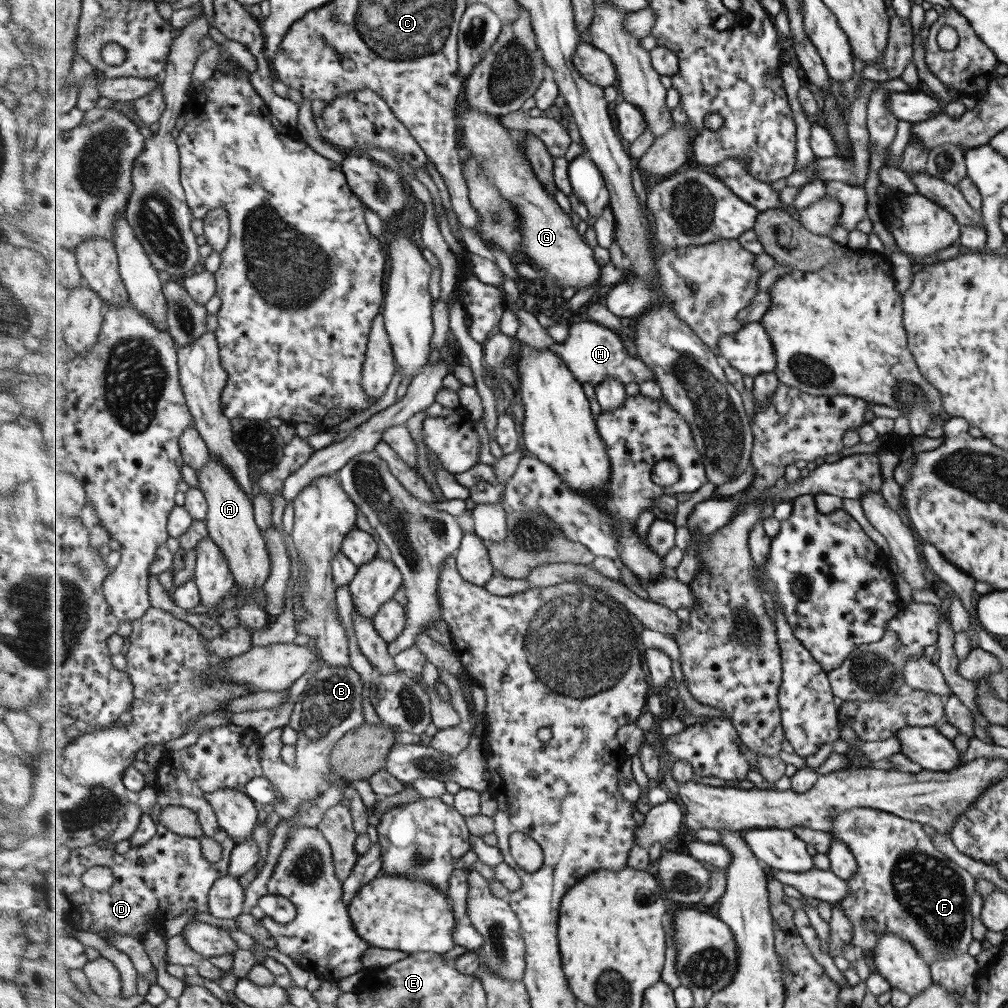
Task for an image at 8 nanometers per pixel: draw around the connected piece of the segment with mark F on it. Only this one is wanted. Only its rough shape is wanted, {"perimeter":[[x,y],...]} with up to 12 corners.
{"perimeter":[[833,815],[857,865],[837,905],[875,972],[881,933],[927,966],[973,942],[974,879],[921,823]]}

